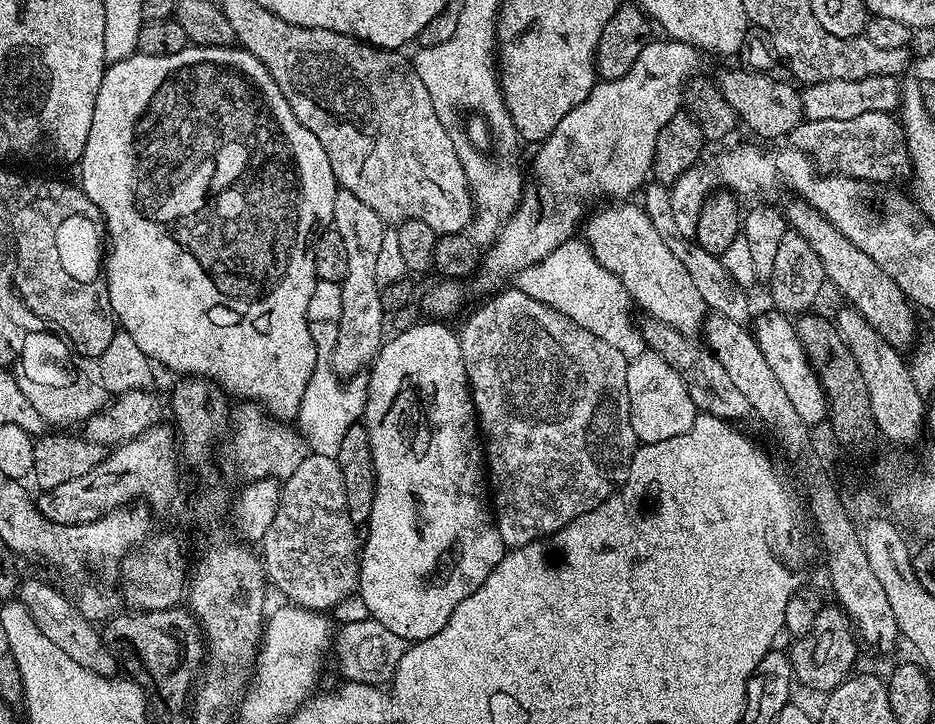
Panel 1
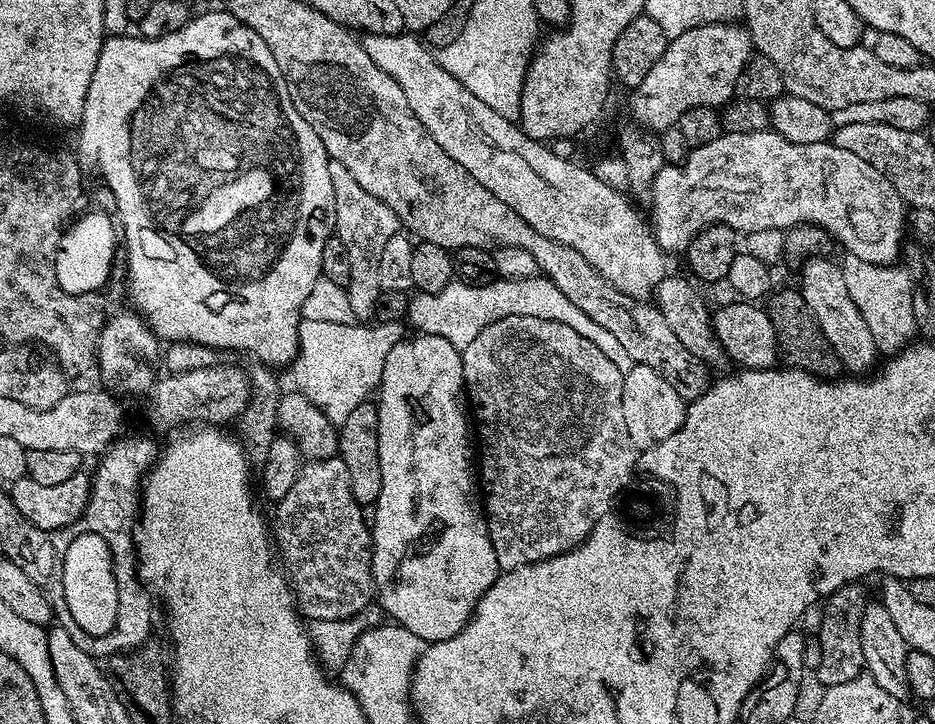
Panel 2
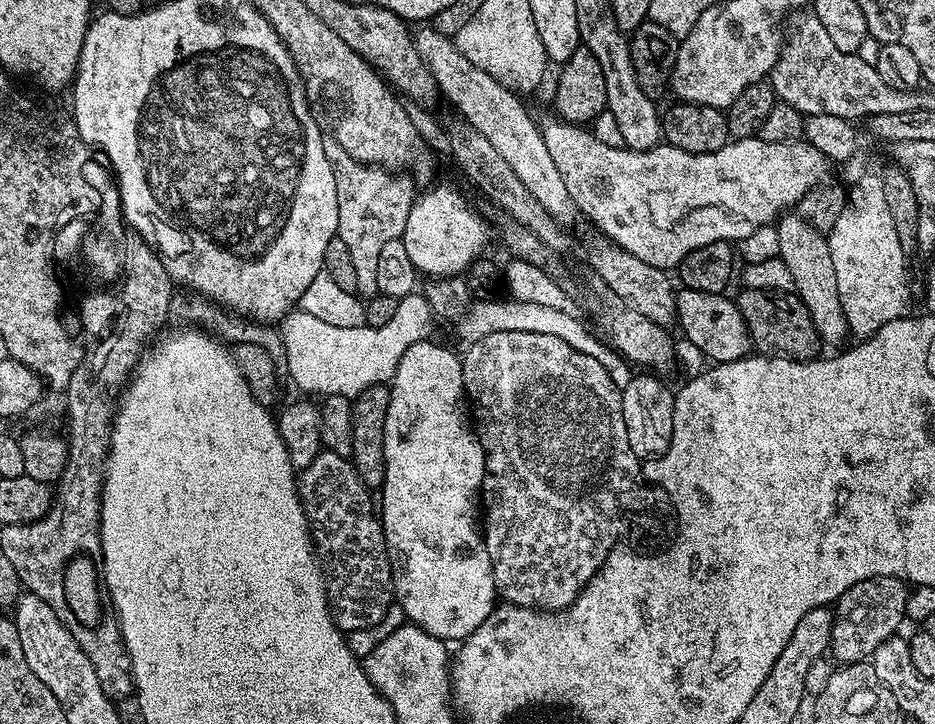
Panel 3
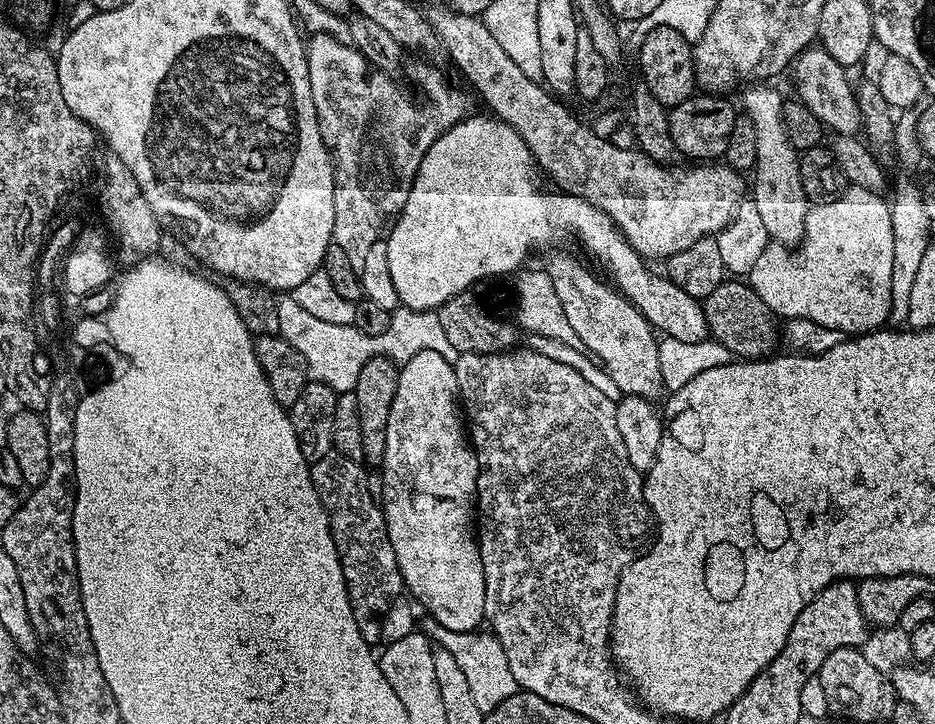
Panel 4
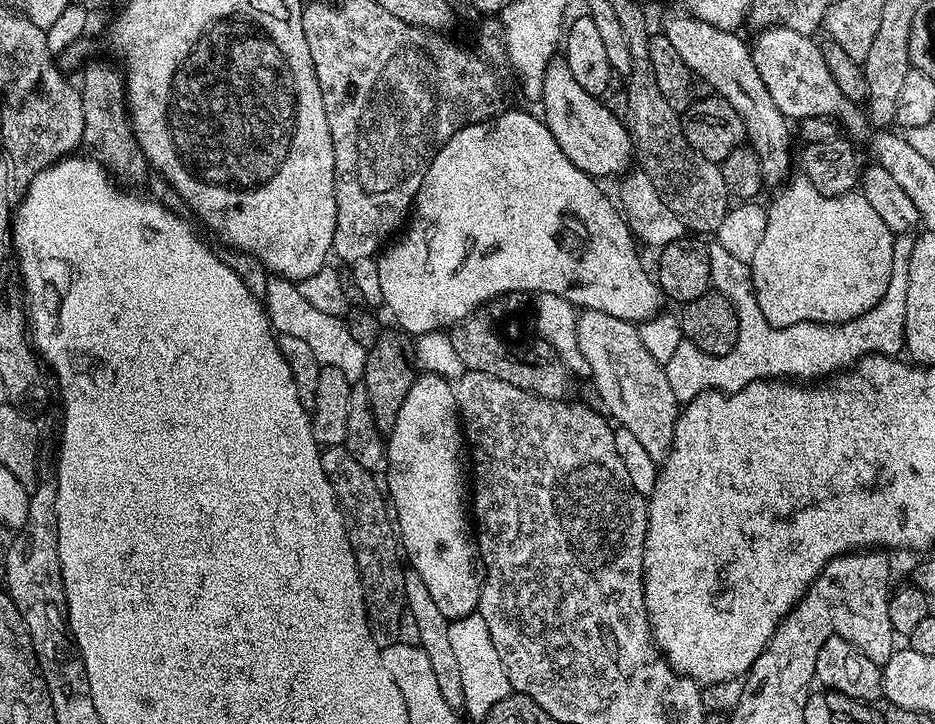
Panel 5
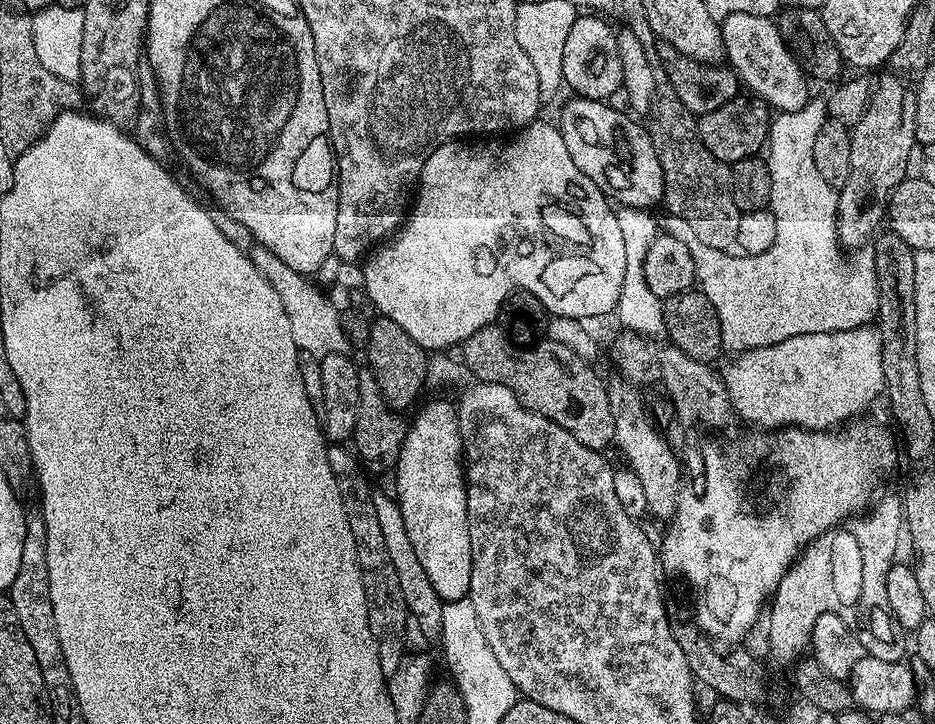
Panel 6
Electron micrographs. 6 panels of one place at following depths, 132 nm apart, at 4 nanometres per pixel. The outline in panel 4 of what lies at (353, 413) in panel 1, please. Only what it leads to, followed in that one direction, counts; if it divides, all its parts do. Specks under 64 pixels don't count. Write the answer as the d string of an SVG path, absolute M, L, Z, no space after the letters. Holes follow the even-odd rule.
M284 294L276 301L281 330L279 336L290 346L294 346L308 365L308 374L312 380L322 382L333 388L337 394L355 392L358 374L362 374L362 366L375 356L386 356L403 366L407 360L426 350L434 350L434 354L442 354L446 362L456 365L460 352L448 340L442 330L442 322L438 322L435 311L415 312L403 306L392 313L392 324L381 336L367 336L358 330L355 324L334 326L334 322L321 322L314 318L303 306L298 306L290 294Z

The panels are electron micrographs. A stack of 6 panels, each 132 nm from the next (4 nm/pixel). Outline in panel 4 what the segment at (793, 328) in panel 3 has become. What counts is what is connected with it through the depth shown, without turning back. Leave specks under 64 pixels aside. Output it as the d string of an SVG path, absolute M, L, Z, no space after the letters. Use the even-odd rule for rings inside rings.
M725 278L718 290L714 290L714 294L710 294L702 303L709 337L719 342L733 357L758 360L773 351L771 348L776 344L776 336L778 340L777 317L747 283L736 278Z

